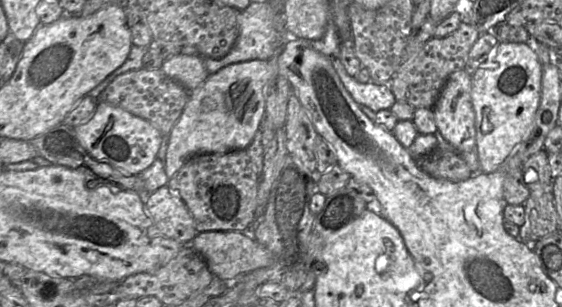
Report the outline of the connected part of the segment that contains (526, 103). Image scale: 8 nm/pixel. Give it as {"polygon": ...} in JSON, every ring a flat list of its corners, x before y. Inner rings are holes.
{"polygon":[[499,43,471,76,476,151,482,173,496,171,532,129,541,97,543,65,525,43]]}

